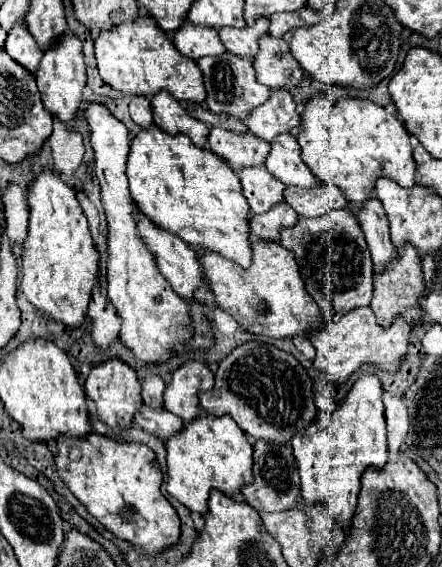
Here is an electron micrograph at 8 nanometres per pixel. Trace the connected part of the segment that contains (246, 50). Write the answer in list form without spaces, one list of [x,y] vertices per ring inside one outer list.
[[[259,16],[253,26],[243,26],[243,28],[223,26],[219,30],[219,38],[229,52],[239,54],[243,58],[253,58],[259,50],[257,40],[267,32],[267,28],[269,28],[269,20],[265,16]]]

